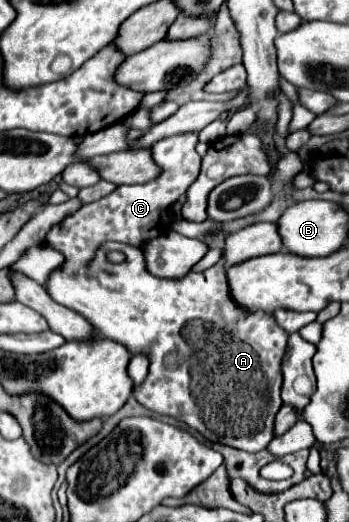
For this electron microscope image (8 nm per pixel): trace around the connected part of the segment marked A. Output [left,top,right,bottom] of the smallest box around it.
[46,243,288,453]

